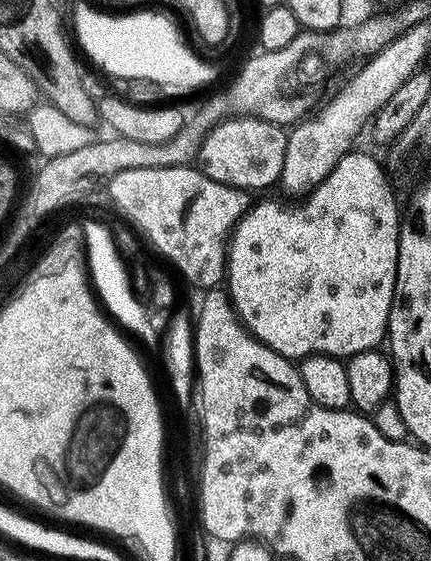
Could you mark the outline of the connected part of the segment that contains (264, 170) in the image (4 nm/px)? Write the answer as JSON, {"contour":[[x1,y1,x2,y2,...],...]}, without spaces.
{"contour":[[233,116,226,118,220,122,217,126,212,127,209,130,208,135,204,138,204,143,200,145,200,153,198,155,198,166,199,169,203,170,204,173,208,174,214,180,218,180,222,184,227,186,237,186,239,190,246,190,249,192,255,192,255,190,264,190,267,186,276,186,280,180,280,173,282,172,282,160,286,160,286,140,288,139,285,127,276,126,272,122,267,122,261,118,250,118,247,116]]}

